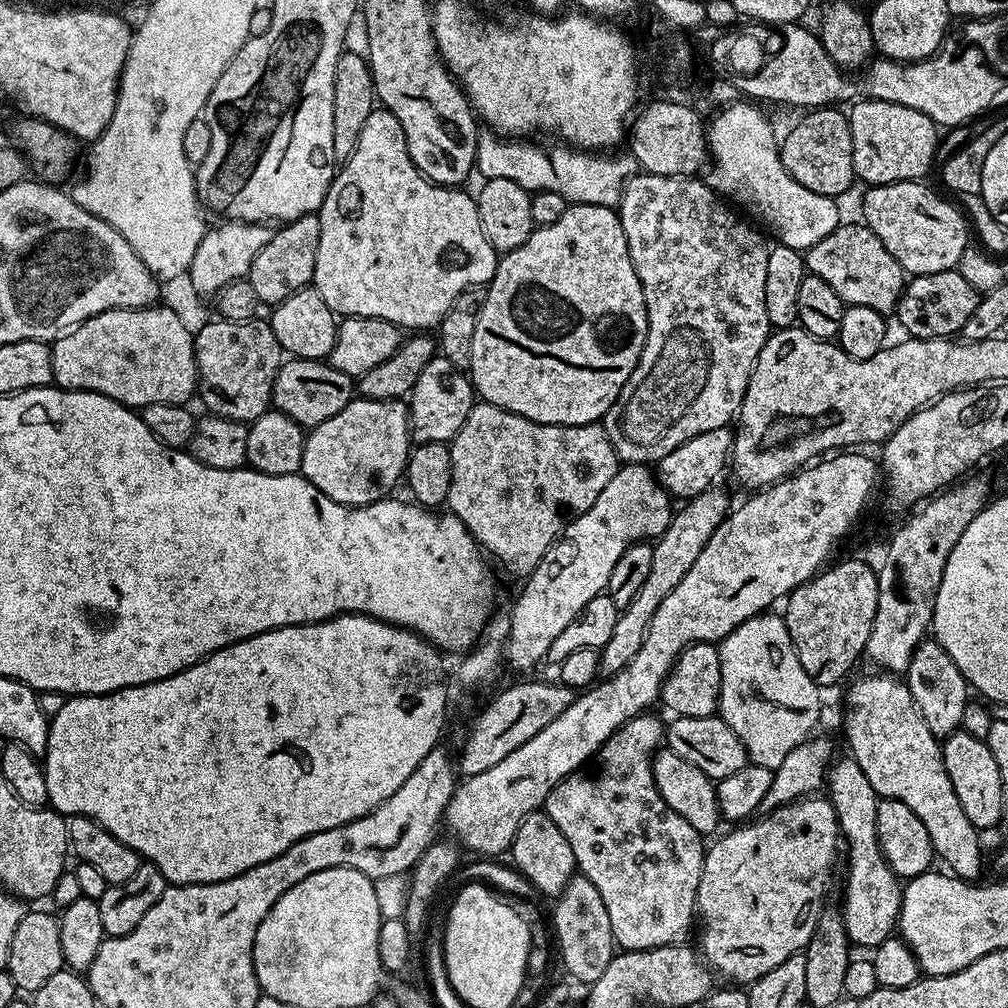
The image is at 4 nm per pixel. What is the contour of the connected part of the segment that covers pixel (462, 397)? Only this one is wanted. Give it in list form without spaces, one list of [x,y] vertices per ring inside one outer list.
[[[436,354],[432,360],[426,362],[406,403],[411,439],[416,444],[442,444],[451,442],[458,430],[462,430],[462,422],[466,422],[474,403],[474,389],[471,379],[461,369],[456,368],[454,362]]]

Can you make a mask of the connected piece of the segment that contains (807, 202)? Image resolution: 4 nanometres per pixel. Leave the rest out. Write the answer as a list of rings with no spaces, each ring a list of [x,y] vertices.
[[[748,100],[726,107],[707,129],[710,167],[704,180],[708,187],[723,197],[734,196],[747,215],[758,216],[779,243],[792,249],[804,252],[828,237],[842,222],[839,201],[816,194],[790,177],[781,162],[778,136],[776,140],[769,120],[758,109],[761,107]]]

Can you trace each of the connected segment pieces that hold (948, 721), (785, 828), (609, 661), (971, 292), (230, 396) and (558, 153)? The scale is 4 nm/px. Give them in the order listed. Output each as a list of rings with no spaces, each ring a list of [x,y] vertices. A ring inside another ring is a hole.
[[[926,638],[916,647],[906,673],[906,683],[918,710],[922,710],[922,718],[926,718],[926,726],[930,726],[937,738],[946,737],[960,728],[962,710],[966,710],[970,699],[970,685],[958,666],[954,666],[954,658],[946,654],[936,639]]]
[[[801,798],[794,801],[793,804],[784,804],[781,808],[771,809],[768,816],[761,815],[755,822],[745,823],[743,826],[736,826],[733,832],[725,834],[721,840],[716,840],[704,853],[704,865],[702,866],[702,878],[698,882],[698,894],[696,895],[696,910],[698,920],[704,923],[704,929],[700,932],[699,951],[713,973],[725,976],[725,981],[735,982],[740,986],[747,986],[762,978],[774,966],[786,962],[796,952],[804,952],[811,936],[815,933],[815,927],[818,926],[818,920],[821,913],[826,908],[824,895],[828,892],[828,879],[832,876],[832,863],[836,860],[836,840],[841,839],[840,824],[836,820],[835,806],[828,798]]]
[[[713,486],[687,501],[681,508],[684,509],[681,512],[679,509],[673,515],[670,526],[652,544],[650,575],[646,577],[646,582],[642,582],[638,594],[634,594],[634,602],[630,602],[630,606],[626,606],[621,611],[612,631],[612,637],[600,652],[600,670],[605,677],[621,672],[632,661],[634,654],[642,650],[642,642],[646,638],[650,618],[654,618],[658,606],[662,606],[662,598],[670,595],[670,590],[674,590],[674,586],[678,586],[678,582],[686,578],[690,566],[694,566],[698,554],[702,554],[702,546],[710,542],[714,530],[718,530],[718,526],[728,515],[730,503],[728,504],[727,494],[719,486]]]
[[[957,270],[950,272],[939,272],[938,274],[926,274],[925,276],[913,276],[905,283],[904,292],[900,301],[896,304],[895,319],[900,319],[900,324],[905,328],[909,337],[917,340],[938,340],[941,338],[952,338],[963,333],[966,322],[970,322],[970,314],[978,306],[981,293],[974,286],[966,282],[962,274]]]
[[[217,318],[195,329],[192,345],[196,355],[198,400],[214,416],[251,422],[269,411],[272,387],[282,363],[282,349],[267,319],[232,321]]]
[[[484,130],[476,137],[476,167],[484,180],[510,178],[518,182],[529,194],[549,192],[566,198],[569,206],[606,206],[619,209],[624,187],[631,176],[637,175],[638,165],[630,154],[601,154],[596,150],[573,150],[560,148],[535,148],[528,138],[498,138],[497,133]]]

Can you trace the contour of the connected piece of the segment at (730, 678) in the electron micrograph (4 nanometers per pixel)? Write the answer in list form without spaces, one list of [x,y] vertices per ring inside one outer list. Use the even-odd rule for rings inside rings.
[[[772,614],[751,616],[725,640],[719,641],[722,682],[718,715],[726,722],[726,726],[730,726],[730,730],[734,730],[734,734],[738,734],[751,763],[775,770],[782,766],[782,762],[786,762],[786,754],[790,754],[790,750],[797,748],[817,731],[815,728],[820,720],[821,689],[810,678],[810,674],[806,674],[784,625],[783,615],[768,615]]]

